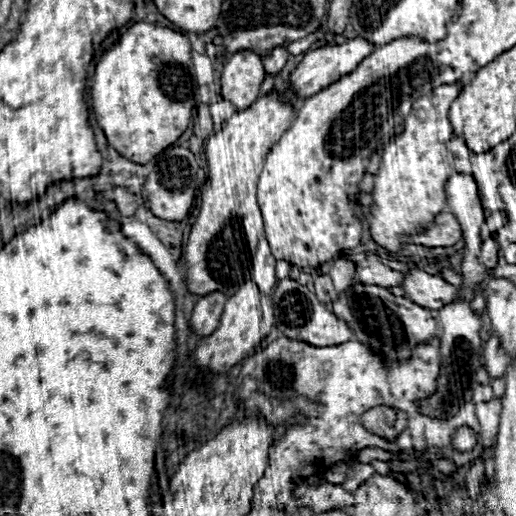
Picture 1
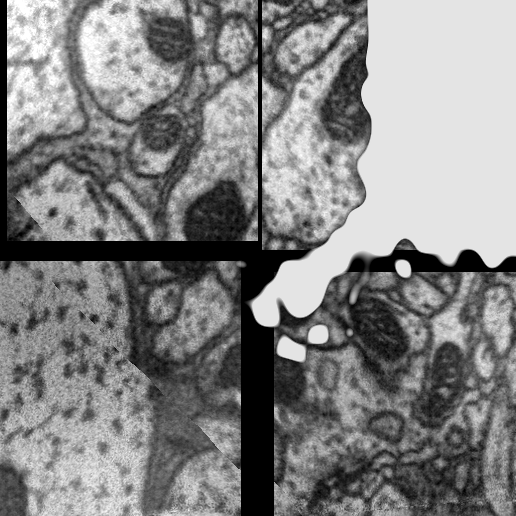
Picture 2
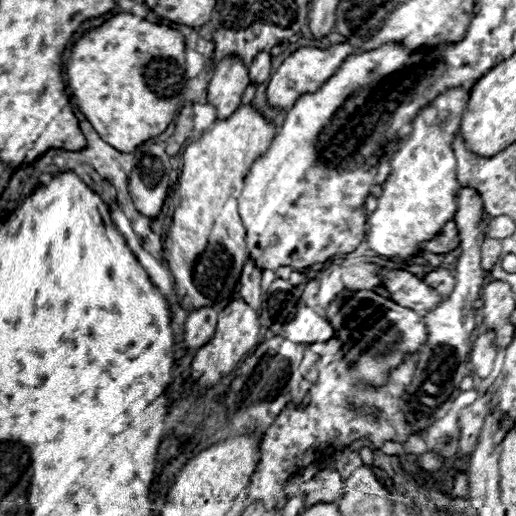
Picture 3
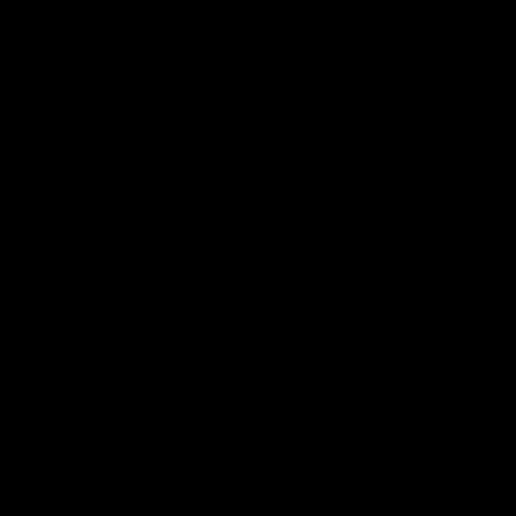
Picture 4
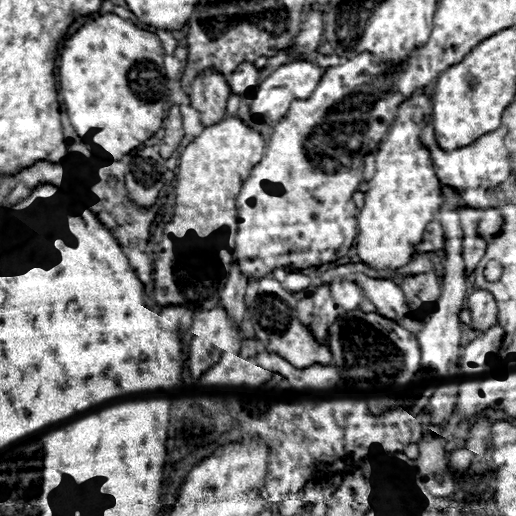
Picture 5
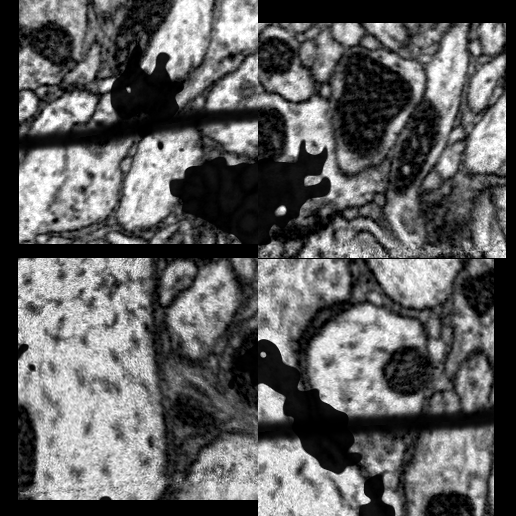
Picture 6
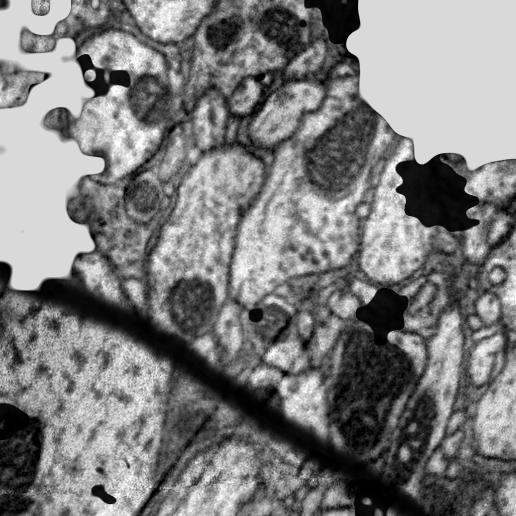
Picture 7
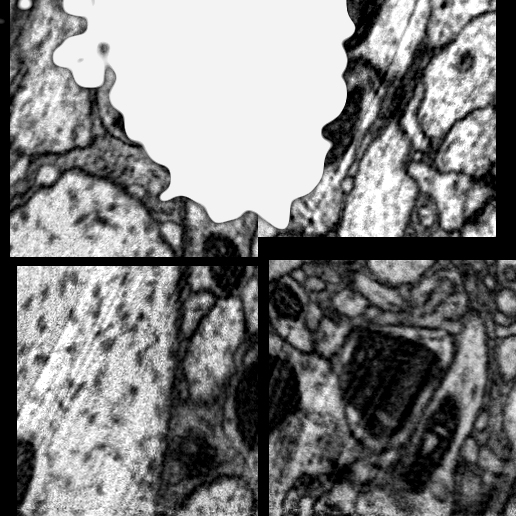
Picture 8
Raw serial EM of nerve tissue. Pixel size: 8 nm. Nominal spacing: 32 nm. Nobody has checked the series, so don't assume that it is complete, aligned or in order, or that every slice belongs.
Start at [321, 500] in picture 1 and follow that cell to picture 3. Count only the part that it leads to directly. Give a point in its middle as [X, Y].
[326, 487]

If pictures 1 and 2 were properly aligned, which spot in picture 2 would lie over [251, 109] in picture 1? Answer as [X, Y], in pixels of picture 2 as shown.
[247, 72]

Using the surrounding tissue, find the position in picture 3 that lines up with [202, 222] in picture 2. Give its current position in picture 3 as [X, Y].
[205, 273]

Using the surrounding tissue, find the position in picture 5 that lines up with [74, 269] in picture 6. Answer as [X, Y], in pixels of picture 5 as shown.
[95, 336]

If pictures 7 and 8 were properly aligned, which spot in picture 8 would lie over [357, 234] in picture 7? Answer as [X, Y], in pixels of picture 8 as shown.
[341, 207]

